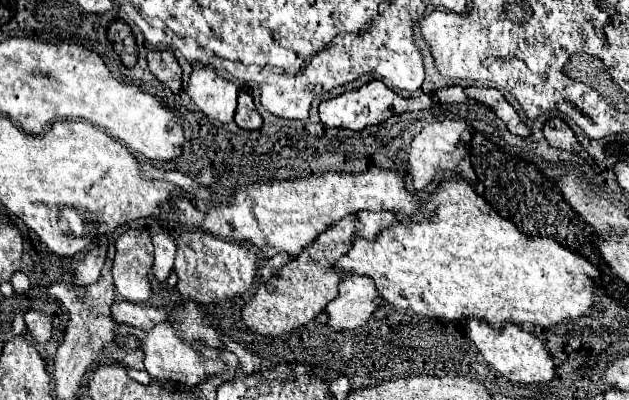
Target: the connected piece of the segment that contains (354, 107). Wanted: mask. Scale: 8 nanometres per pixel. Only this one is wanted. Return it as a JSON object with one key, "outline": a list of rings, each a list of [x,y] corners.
{"outline":[[[370,81],[358,89],[346,91],[334,99],[326,99],[320,103],[320,121],[326,127],[348,127],[352,131],[360,131],[368,125],[378,125],[392,115],[400,115],[404,111],[420,110],[421,103],[419,98],[404,98],[396,93],[390,93],[390,89],[382,81]]]}

